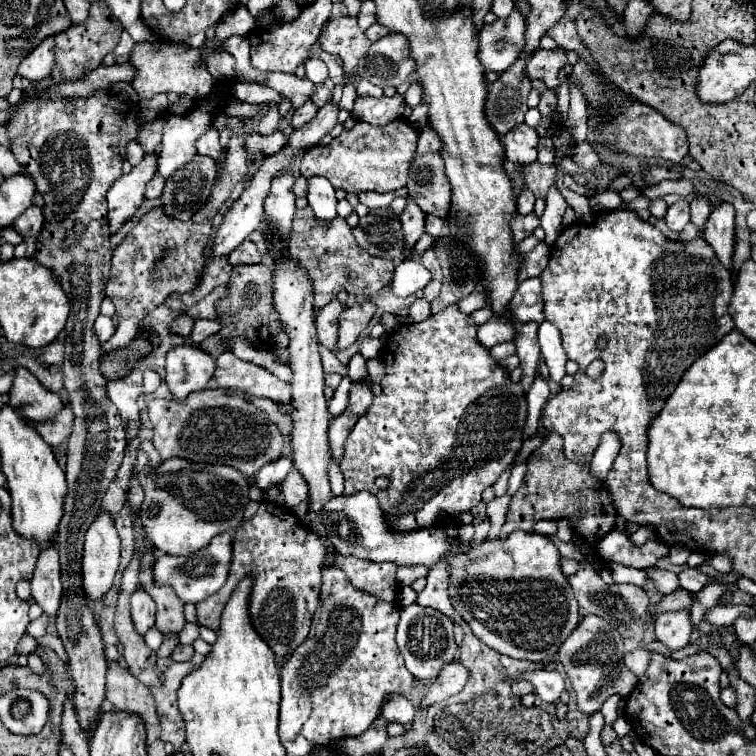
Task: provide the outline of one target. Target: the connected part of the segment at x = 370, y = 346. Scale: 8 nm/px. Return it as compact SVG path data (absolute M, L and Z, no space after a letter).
M368 336L360 345L359 353L365 360L379 357L381 355L383 344L378 338Z

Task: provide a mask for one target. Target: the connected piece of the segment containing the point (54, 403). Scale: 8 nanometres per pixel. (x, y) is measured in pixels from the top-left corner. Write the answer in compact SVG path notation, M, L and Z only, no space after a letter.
M17 368L9 404L21 408L23 416L27 416L33 422L45 422L63 408L61 398L43 388L43 384L27 368Z

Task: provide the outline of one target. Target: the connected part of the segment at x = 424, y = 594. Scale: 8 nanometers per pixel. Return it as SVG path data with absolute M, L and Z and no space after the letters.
M449 556L433 564L433 568L427 574L427 586L417 594L417 604L435 608L441 614L453 618L455 610L451 606L447 588L449 588Z

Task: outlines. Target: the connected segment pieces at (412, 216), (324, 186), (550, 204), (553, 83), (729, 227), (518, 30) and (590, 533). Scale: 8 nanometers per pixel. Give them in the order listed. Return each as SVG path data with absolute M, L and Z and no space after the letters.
M409 198L409 204L405 206L403 214L399 216L399 222L403 226L403 232L405 232L405 256L409 256L409 250L411 246L419 240L419 236L425 232L425 214L421 212L421 208L413 202L413 198Z
M313 176L307 180L307 200L319 220L333 220L335 212L335 188L325 180L325 176Z
M551 186L547 190L545 200L547 200L547 206L545 206L545 212L541 216L541 228L545 230L545 242L553 244L555 238L559 236L559 224L561 224L563 212L567 208L567 202L561 196L561 192L557 190L557 186Z
M539 48L527 64L527 76L529 76L529 80L539 78L549 88L557 88L559 86L559 70L565 64L567 64L567 54L563 48L555 48L555 50Z
M721 202L711 210L703 238L711 244L721 264L731 270L731 254L735 244L735 210L729 202Z
M519 8L507 18L497 18L479 30L477 58L485 70L505 72L523 52L525 46L525 16Z
M547 434L547 440L527 458L527 474L521 488L511 498L505 524L499 538L505 540L515 530L533 532L539 520L559 520L567 516L575 532L579 532L589 544L595 544L615 526L615 506L609 492L603 488L601 480L593 478L589 466L569 462L563 456L563 440L559 434Z

